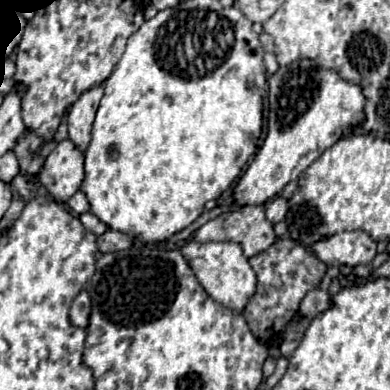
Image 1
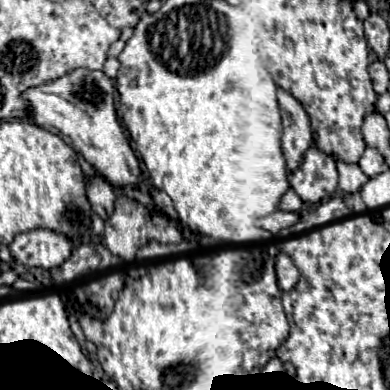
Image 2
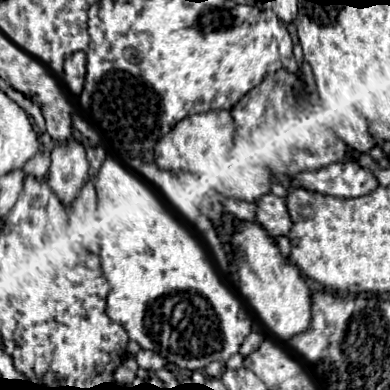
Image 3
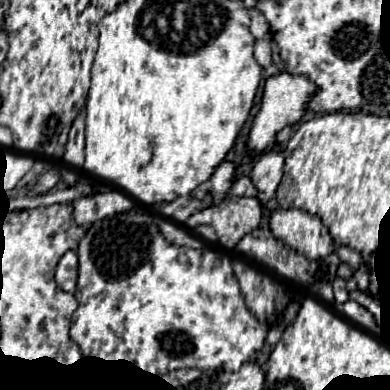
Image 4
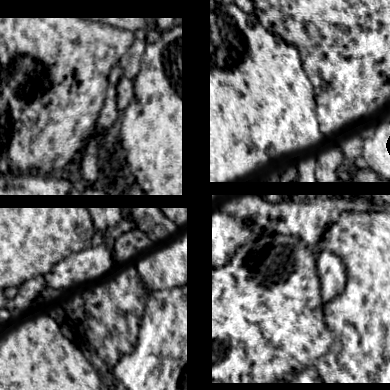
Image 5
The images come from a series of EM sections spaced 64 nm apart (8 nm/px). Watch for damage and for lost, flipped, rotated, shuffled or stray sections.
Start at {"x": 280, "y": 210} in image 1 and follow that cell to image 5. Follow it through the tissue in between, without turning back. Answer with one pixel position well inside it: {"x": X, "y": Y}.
{"x": 106, "y": 214}

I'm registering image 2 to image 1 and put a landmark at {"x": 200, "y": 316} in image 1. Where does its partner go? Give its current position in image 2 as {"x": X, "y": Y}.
{"x": 161, "y": 296}

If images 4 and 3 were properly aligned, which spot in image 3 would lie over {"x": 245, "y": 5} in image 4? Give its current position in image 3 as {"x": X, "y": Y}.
{"x": 229, "y": 358}

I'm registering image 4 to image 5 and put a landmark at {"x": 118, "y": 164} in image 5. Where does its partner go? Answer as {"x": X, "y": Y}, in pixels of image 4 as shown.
{"x": 254, "y": 122}

